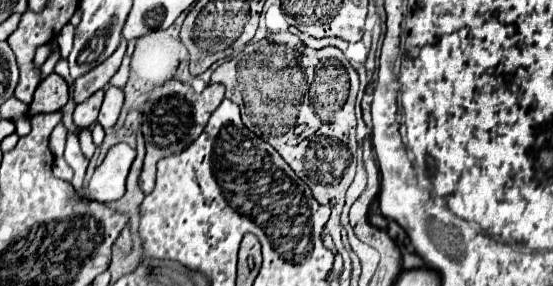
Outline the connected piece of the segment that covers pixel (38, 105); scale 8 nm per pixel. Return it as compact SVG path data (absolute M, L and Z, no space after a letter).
M50 74L36 88L34 100L30 104L30 116L40 114L40 112L44 114L44 112L60 110L68 102L68 94L70 94L70 88L66 80L58 74Z

